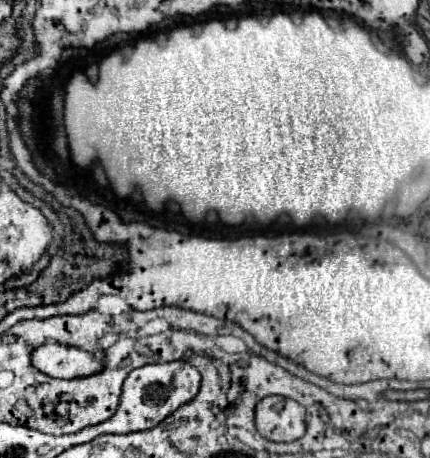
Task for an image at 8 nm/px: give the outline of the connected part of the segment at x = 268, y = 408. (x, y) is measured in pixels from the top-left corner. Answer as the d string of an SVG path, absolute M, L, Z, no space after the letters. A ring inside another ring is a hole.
M270 395L256 405L256 428L270 441L294 441L306 431L304 407L288 397Z

